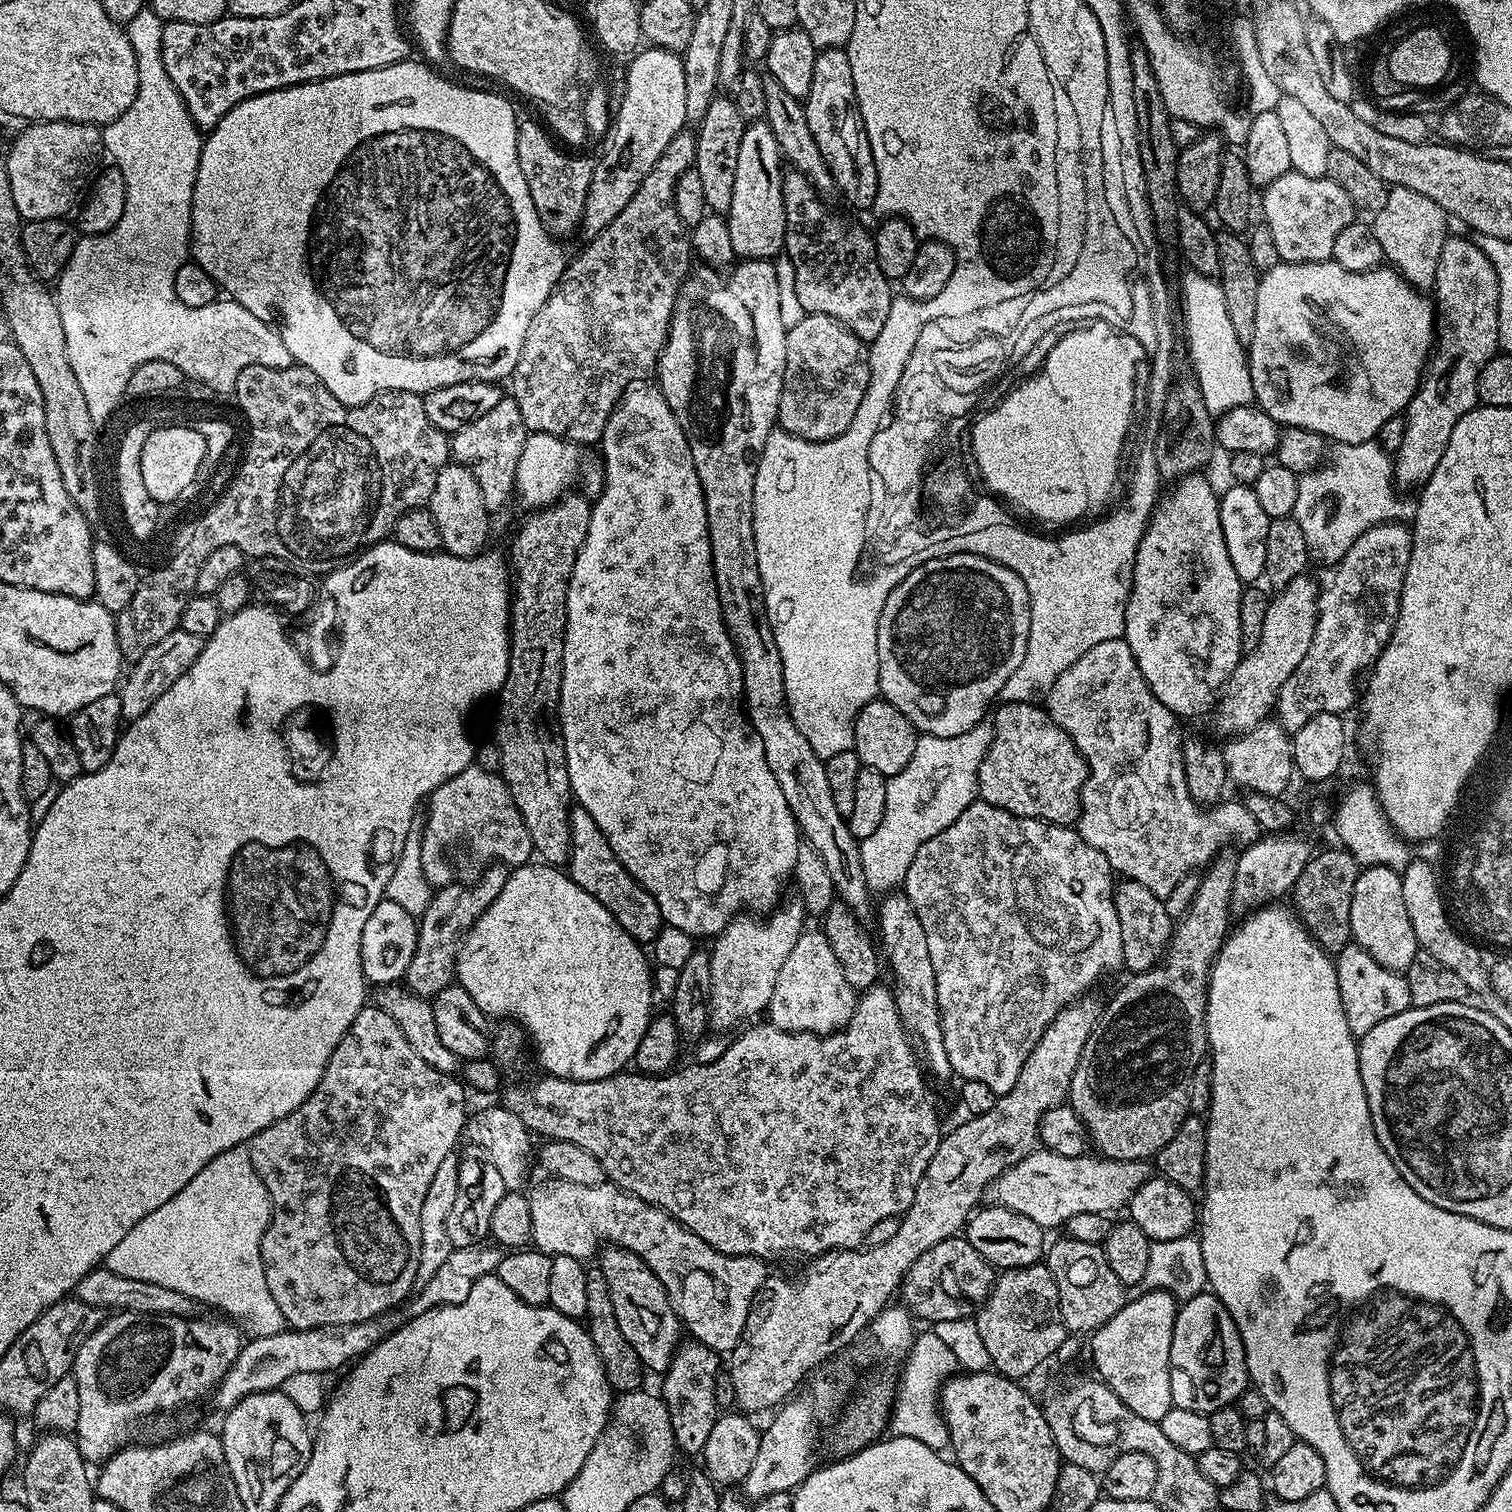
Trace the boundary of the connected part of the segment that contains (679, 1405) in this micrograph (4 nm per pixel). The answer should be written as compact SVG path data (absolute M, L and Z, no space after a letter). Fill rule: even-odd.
M684 1342L677 1347L676 1352L672 1355L672 1365L668 1367L667 1372L663 1373L662 1399L670 1414L670 1426L674 1430L676 1447L683 1455L685 1452L688 1456L699 1457L706 1446L706 1438L710 1438L710 1430L714 1430L714 1422L718 1415L714 1400L714 1386L715 1378L722 1370L720 1360L721 1357L713 1348L707 1348L706 1345L699 1342Z

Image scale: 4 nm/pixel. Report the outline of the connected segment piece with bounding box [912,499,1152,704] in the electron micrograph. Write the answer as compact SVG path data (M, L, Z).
M1125 499L1119 506L1113 507L1103 518L1094 521L1086 528L1078 528L1074 534L1063 540L1036 540L1036 536L1027 536L1025 532L1016 532L1016 528L988 528L976 532L976 535L963 535L957 539L944 542L944 516L936 518L938 507L931 507L923 502L920 510L916 507L916 514L912 520L920 526L922 536L926 538L927 555L949 556L955 552L969 552L975 556L985 556L988 560L1006 566L1022 582L1028 591L1030 602L1030 634L1026 642L1026 654L1022 654L1022 662L1018 670L1006 678L1006 686L1002 686L999 699L1006 704L1026 702L1035 704L1043 701L1048 692L1058 682L1058 674L1062 670L1070 670L1086 650L1094 650L1098 642L1119 640L1124 635L1126 622L1126 606L1128 595L1132 592L1132 575L1134 574L1134 558L1138 554L1138 542L1148 525L1148 517L1152 514L1148 504L1132 504Z

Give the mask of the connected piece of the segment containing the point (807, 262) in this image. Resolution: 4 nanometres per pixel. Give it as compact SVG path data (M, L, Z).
M795 170L784 173L782 202L786 210L783 251L787 260L794 266L794 290L798 294L798 302L802 302L805 313L826 314L845 324L859 340L875 342L878 334L882 334L882 325L886 323L886 314L890 314L890 306L894 299L893 285L878 266L875 239L870 232L856 224L844 224L842 217L835 216L824 205L827 203L816 193L812 183Z

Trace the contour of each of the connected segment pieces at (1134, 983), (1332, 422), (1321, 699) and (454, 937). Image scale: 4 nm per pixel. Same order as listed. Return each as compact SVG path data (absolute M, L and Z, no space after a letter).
M1222 850L1203 869L1192 905L1183 917L1175 921L1172 940L1159 965L1127 977L1129 980L1117 990L1116 997L1103 1005L1097 1026L1086 1042L1078 1070L1074 1070L1074 1078L1070 1082L1067 1103L1088 1129L1091 1147L1103 1159L1148 1160L1155 1157L1162 1146L1178 1134L1178 1126L1182 1126L1190 1114L1188 1083L1194 1068L1205 1063L1208 1052L1208 979L1212 973L1212 961L1230 931L1228 916L1232 912L1231 888L1236 860L1235 851Z
M1333 259L1305 264L1281 262L1274 265L1272 269L1260 276L1258 302L1255 307L1254 336L1253 340L1246 345L1255 403L1285 429L1310 430L1324 437L1325 441L1336 444L1357 444L1367 440L1376 440L1382 430L1382 422L1390 422L1390 418L1401 415L1407 409L1420 385L1420 377L1424 375L1428 358L1432 355L1436 338L1436 309L1433 301L1429 297L1427 300L1424 296L1427 295L1406 283L1400 277L1399 272L1391 266L1381 266L1369 272L1355 272L1338 266Z
M1407 523L1376 524L1361 534L1358 542L1354 542L1354 546L1346 550L1340 563L1331 569L1332 577L1329 578L1328 585L1325 588L1323 585L1318 592L1316 629L1314 638L1310 642L1310 650L1306 650L1306 658L1298 662L1294 674L1286 678L1276 699L1274 716L1285 732L1294 734L1302 730L1302 726L1306 726L1309 718L1317 716L1319 712L1335 710L1344 714L1351 704L1353 707L1352 687L1356 684L1356 675L1359 674L1360 668L1367 669L1380 657L1396 625L1396 615L1400 609L1402 586L1406 578L1406 566L1410 562L1411 549L1412 534Z
M490 864L471 886L449 884L433 891L430 906L418 918L420 929L414 932L414 951L408 957L406 984L415 995L423 998L437 996L441 990L453 983L456 975L456 954L468 931L476 920L498 898L506 886L509 869L502 864Z

